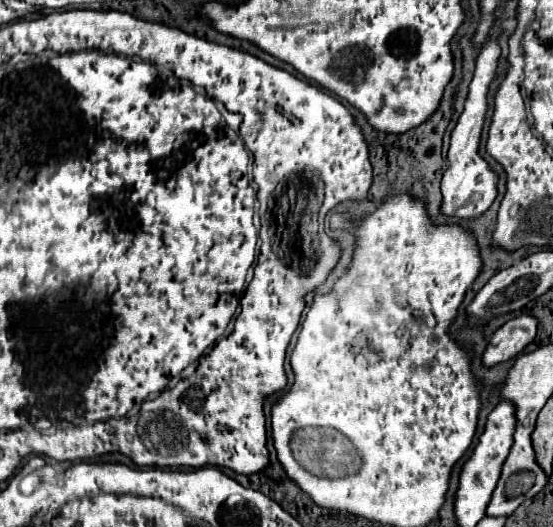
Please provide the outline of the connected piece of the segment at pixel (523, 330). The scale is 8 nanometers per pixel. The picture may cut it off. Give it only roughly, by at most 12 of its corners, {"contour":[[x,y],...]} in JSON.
{"contour":[[521,313],[491,337],[489,367],[515,357],[535,339],[537,319]]}

